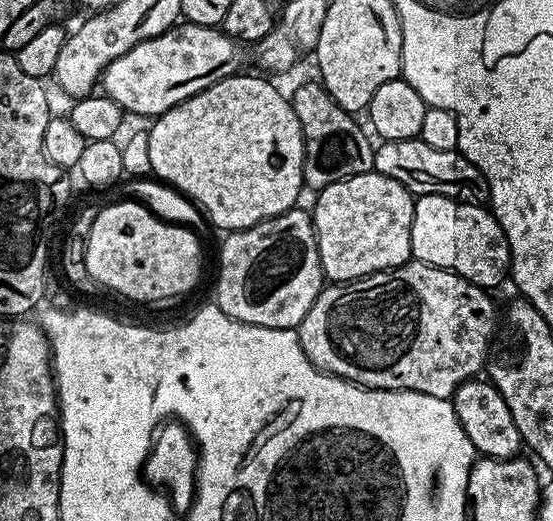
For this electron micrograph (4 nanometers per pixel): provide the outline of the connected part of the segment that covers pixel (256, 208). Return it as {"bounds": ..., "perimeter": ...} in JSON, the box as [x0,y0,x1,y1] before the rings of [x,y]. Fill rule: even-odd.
{"bounds":[147,73,305,233],"perimeter":[[[236,73],[225,77],[219,83],[209,85],[209,89],[205,89],[201,93],[197,93],[193,97],[189,97],[185,101],[181,101],[177,105],[173,105],[173,109],[169,109],[165,114],[158,116],[154,120],[155,123],[149,127],[147,136],[149,137],[149,165],[151,166],[151,175],[156,180],[162,181],[168,187],[175,188],[180,194],[187,196],[194,203],[209,223],[215,227],[220,227],[223,233],[240,231],[241,229],[249,229],[253,225],[257,225],[266,219],[277,217],[281,213],[292,210],[296,206],[295,203],[299,199],[299,194],[305,191],[303,181],[303,162],[305,161],[305,145],[303,144],[303,134],[301,133],[301,121],[297,121],[297,113],[293,109],[290,98],[285,94],[282,95],[273,84],[270,78],[260,77],[258,74],[247,75],[248,73]]]}

